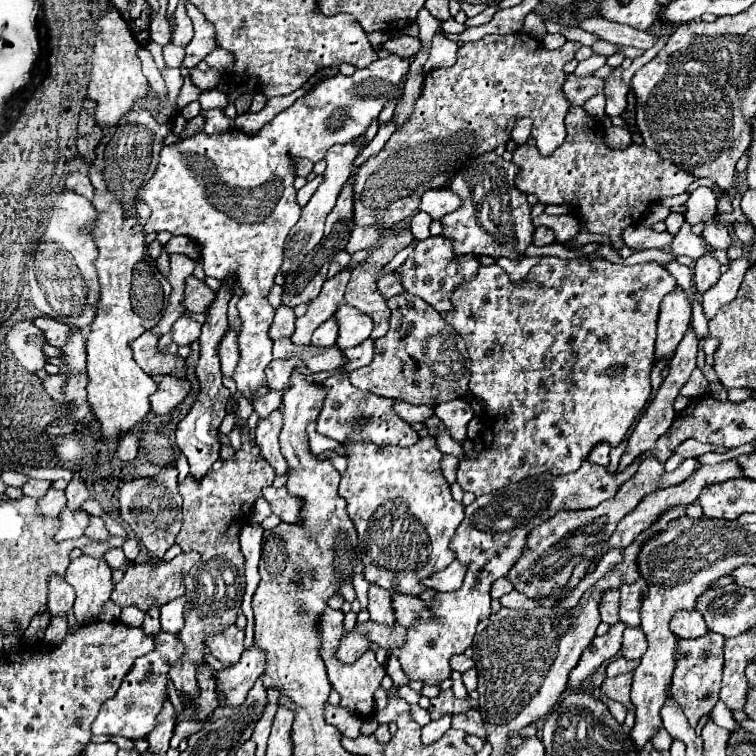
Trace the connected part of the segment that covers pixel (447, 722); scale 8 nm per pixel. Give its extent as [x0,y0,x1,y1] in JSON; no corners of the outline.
[421,715,451,743]

